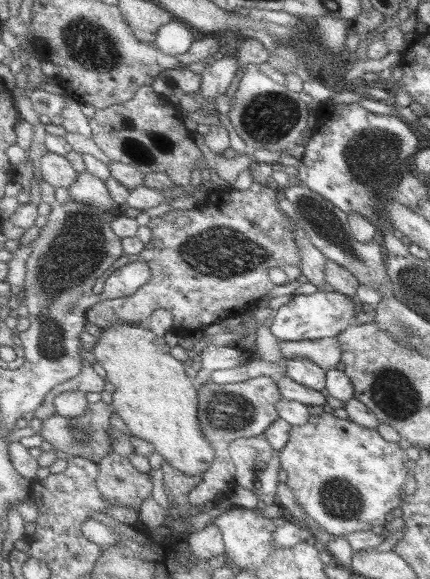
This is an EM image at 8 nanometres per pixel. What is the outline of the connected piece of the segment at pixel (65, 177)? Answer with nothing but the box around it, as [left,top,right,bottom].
[39,152,81,189]

